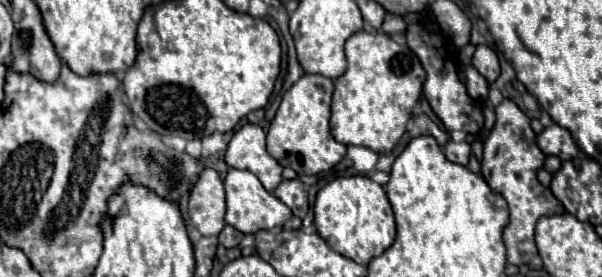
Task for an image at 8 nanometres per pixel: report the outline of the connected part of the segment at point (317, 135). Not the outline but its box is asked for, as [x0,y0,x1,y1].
[267,75,347,175]

